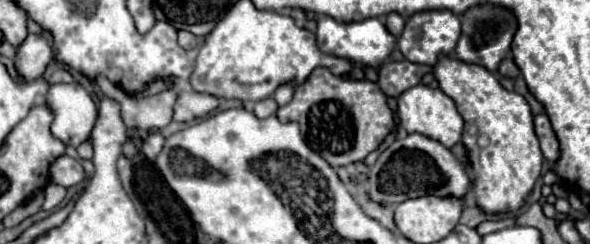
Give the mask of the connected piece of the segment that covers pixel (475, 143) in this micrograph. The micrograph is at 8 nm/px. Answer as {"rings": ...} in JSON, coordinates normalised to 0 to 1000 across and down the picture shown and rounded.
{"rings":[[[747,230],[737,270],[744,361],[768,402],[788,492],[781,582],[795,615],[802,680],[802,795],[822,869],[876,869],[897,811],[914,730],[920,623],[903,533],[903,467],[890,402],[856,369],[842,311],[808,262],[788,262],[768,230]]]}

